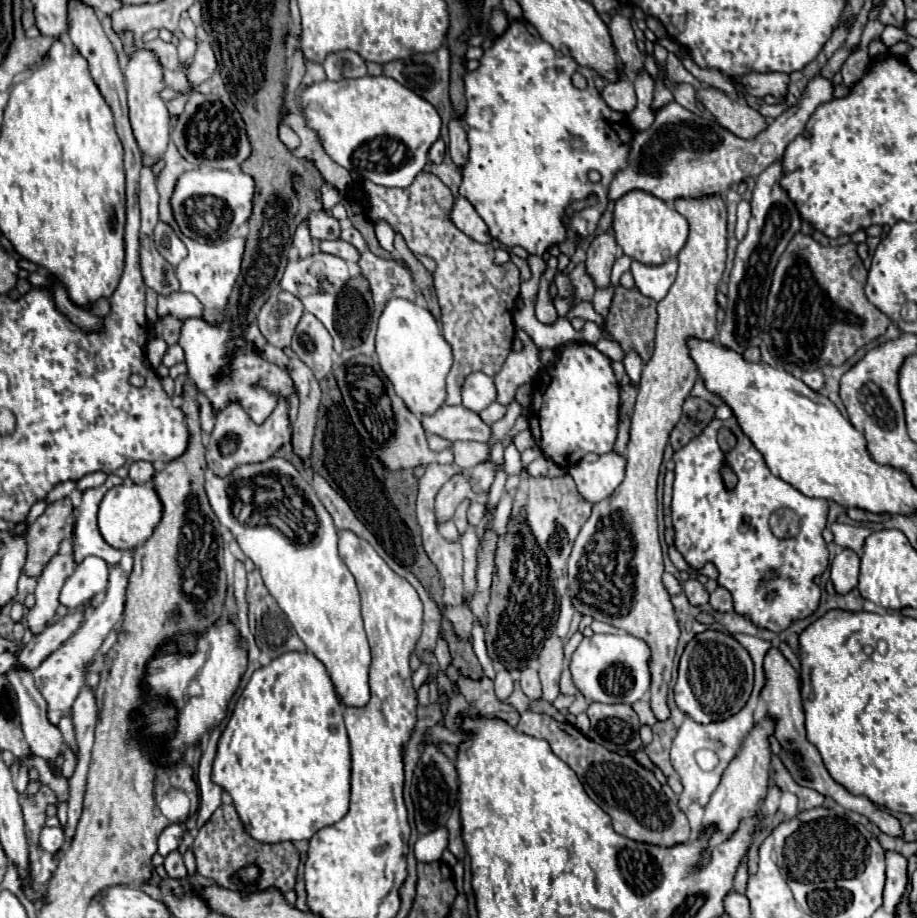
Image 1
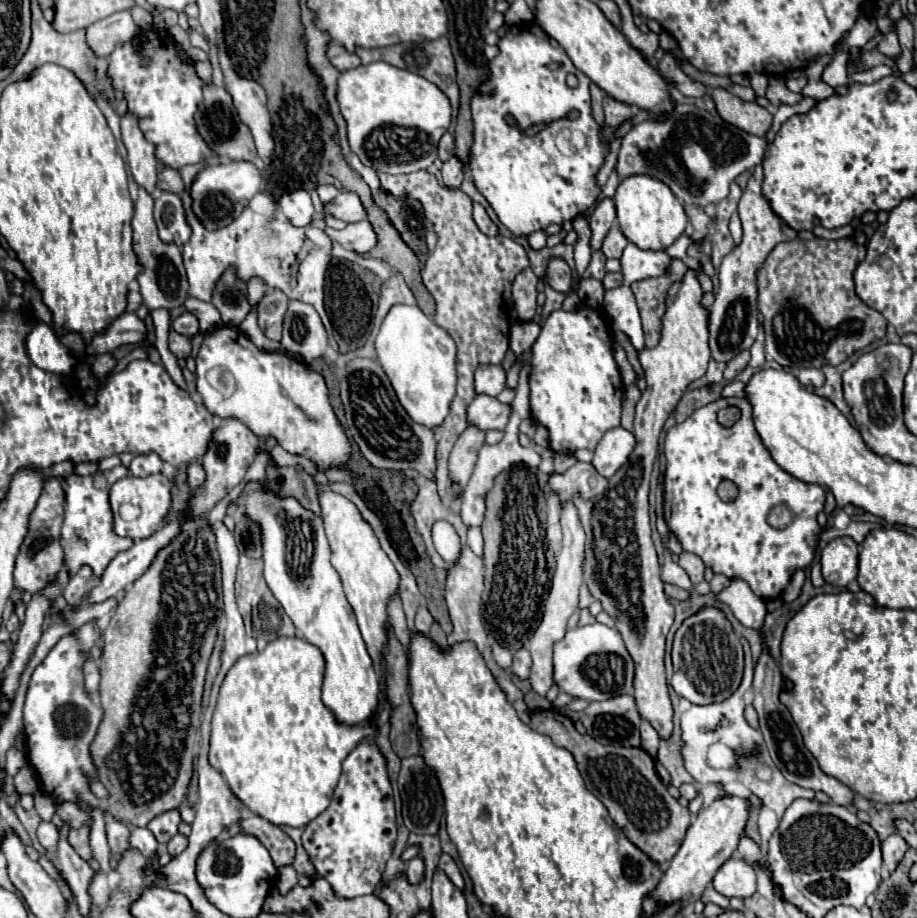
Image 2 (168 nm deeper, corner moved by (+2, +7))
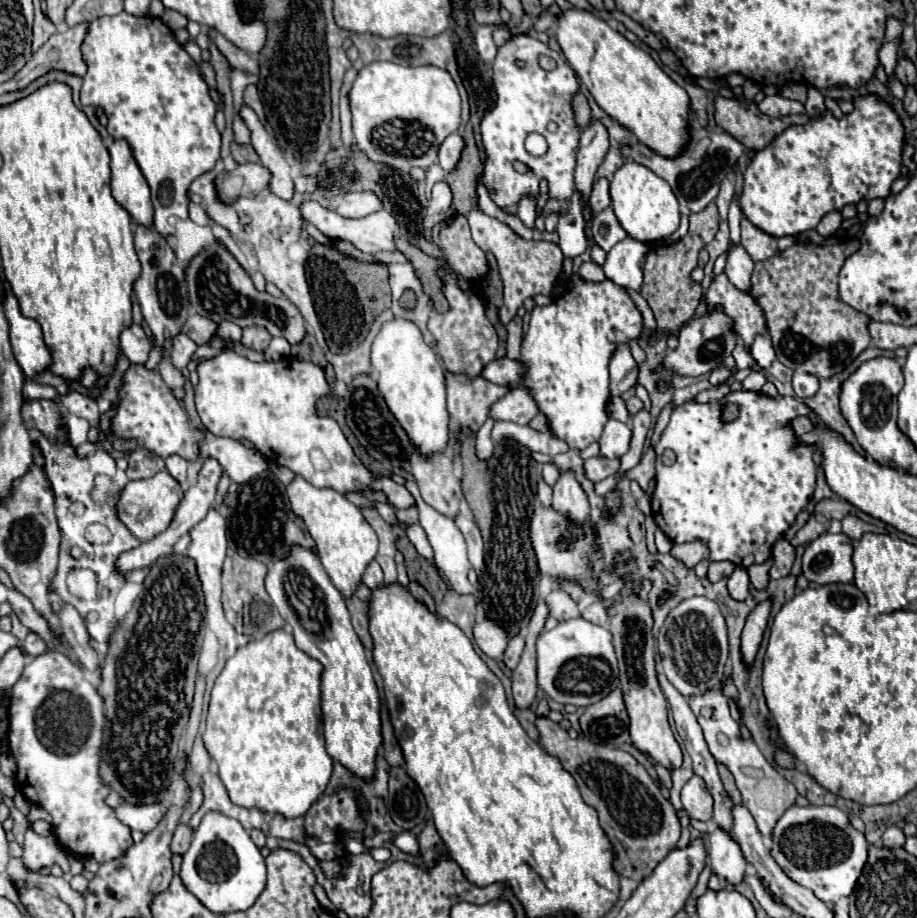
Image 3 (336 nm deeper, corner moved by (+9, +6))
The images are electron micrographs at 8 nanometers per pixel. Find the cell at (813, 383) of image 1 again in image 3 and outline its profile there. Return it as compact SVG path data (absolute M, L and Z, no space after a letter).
M794 372L792 378L792 388L798 398L808 398L818 392L818 378L806 372Z

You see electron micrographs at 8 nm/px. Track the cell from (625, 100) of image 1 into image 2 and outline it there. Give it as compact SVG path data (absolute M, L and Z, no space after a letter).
M609 95L603 97L603 109L605 109L605 123L609 129L603 129L603 135L607 141L611 141L611 131L623 123L625 119L629 119L633 115L633 107L627 103L621 103Z

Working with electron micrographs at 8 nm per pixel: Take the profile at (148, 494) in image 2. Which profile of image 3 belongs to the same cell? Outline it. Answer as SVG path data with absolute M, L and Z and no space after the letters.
M166 470L158 472L156 476L146 478L146 480L132 480L124 488L124 492L120 494L118 516L138 540L146 542L146 540L152 540L154 536L158 536L160 532L164 532L170 526L182 496L184 496L184 490Z

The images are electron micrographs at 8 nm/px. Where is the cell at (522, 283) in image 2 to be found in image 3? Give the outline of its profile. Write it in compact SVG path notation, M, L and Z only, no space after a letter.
M474 210L468 214L468 222L470 222L470 232L472 232L472 240L476 242L478 248L488 250L494 254L496 262L498 262L498 274L502 278L504 284L504 304L498 310L500 322L508 324L518 308L522 306L522 302L530 296L536 294L550 294L552 286L562 270L562 260L564 254L560 250L558 244L554 242L544 242L544 240L524 240L522 236L518 236L508 224L484 214L482 210Z

